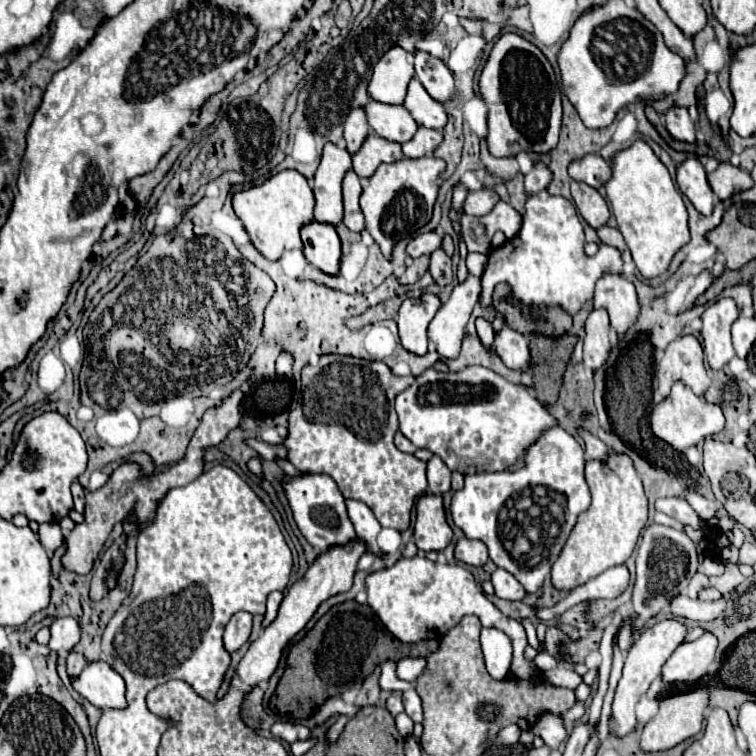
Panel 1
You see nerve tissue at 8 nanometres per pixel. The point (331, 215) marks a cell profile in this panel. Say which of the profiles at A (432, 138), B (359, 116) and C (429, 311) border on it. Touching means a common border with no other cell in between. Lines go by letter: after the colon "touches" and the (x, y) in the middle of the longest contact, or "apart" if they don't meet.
A: apart
B: touches (346, 149)
C: apart

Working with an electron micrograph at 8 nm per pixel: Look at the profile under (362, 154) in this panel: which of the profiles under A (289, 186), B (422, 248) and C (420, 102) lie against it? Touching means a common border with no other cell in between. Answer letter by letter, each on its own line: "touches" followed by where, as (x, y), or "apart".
A: apart
B: apart
C: apart

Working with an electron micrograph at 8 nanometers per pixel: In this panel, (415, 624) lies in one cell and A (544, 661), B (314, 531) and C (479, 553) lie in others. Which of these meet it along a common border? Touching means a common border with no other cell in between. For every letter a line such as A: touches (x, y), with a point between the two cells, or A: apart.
A: touches (535, 665)
B: apart
C: touches (462, 564)

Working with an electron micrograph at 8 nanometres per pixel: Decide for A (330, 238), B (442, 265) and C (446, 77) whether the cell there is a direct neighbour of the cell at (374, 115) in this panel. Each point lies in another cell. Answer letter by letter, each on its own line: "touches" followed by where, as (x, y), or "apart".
A: apart
B: apart
C: apart

